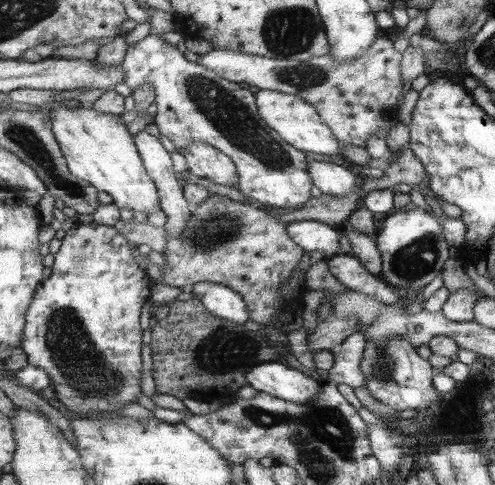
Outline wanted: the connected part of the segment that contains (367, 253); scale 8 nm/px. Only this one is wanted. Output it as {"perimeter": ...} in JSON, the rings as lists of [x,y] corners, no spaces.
{"perimeter":[[[350,223],[340,226],[352,243],[352,255],[355,256],[375,277],[382,274],[382,253],[377,247],[375,237],[369,237],[357,231]]]}

